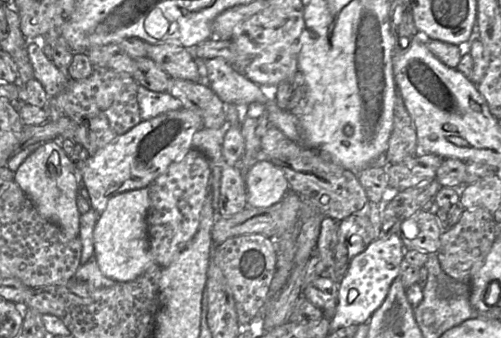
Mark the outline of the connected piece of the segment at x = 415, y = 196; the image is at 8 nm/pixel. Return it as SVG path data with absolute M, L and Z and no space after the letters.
M435 180L399 192L383 208L381 213L381 235L397 233L402 222L420 210L424 204L432 203L441 188Z

